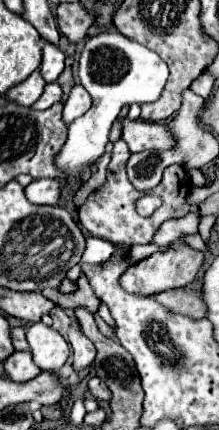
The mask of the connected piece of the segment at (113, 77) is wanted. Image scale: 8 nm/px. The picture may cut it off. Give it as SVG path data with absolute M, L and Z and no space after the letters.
M102 30L86 40L80 54L78 76L82 86L92 96L92 108L68 126L68 140L56 156L56 166L68 174L62 182L64 186L70 186L76 176L80 176L98 160L98 156L104 154L110 126L126 104L156 102L160 98L168 80L168 66L160 56L156 56L156 52L122 36L118 30Z

